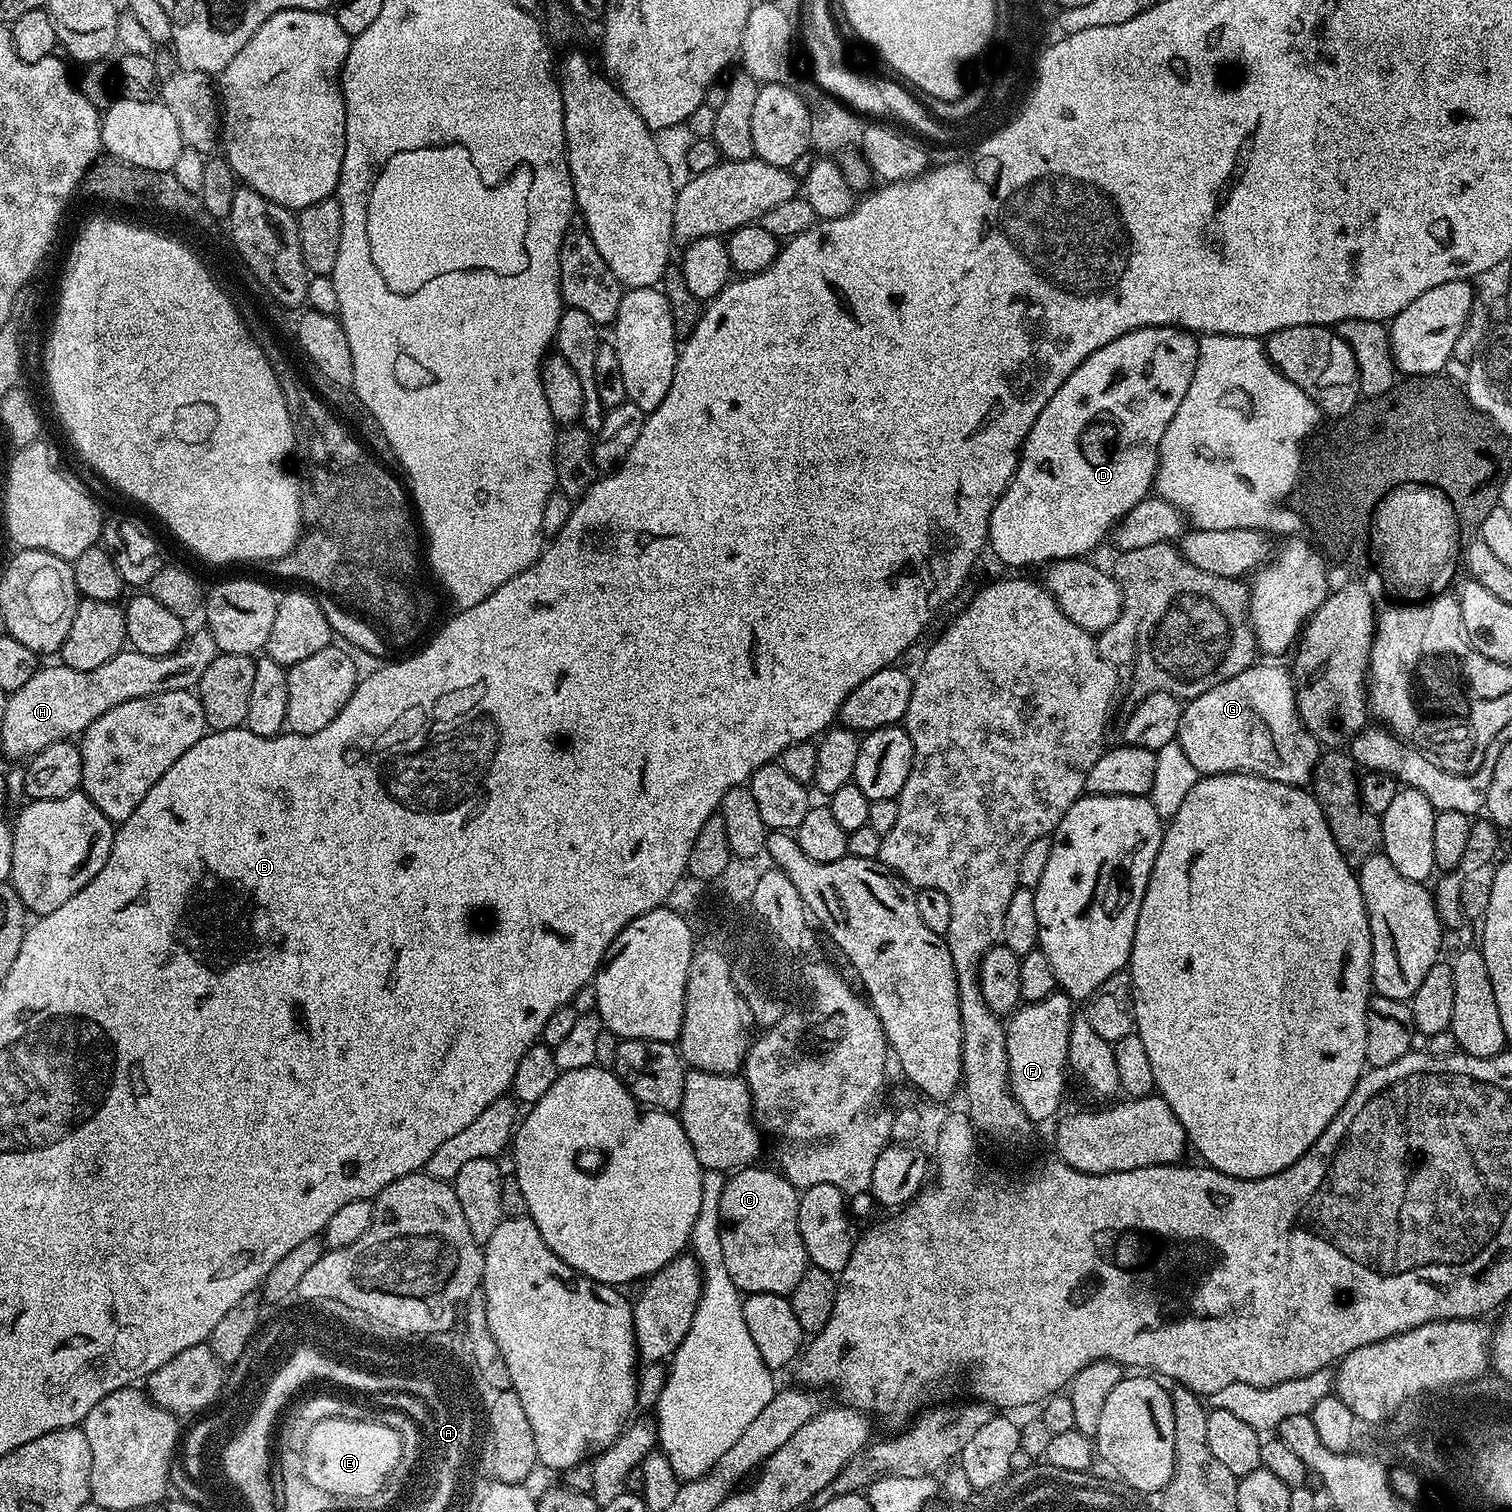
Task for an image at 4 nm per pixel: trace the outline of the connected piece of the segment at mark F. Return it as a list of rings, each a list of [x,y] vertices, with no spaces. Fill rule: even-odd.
[[[1057,990],[1038,1002],[1021,1003],[1007,1017],[1004,1033],[1008,1059],[1008,1089],[1033,1122],[1048,1119],[1051,1121],[1061,1111],[1059,1108],[1064,1100],[1064,1072],[1069,1071],[1068,1043],[1070,1022],[1074,1015],[1072,1007],[1072,997]]]

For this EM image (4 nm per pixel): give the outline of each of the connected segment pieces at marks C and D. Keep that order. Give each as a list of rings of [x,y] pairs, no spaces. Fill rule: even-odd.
[[[760,1166],[739,1169],[724,1181],[720,1207],[722,1258],[726,1258],[726,1270],[741,1293],[765,1292],[788,1296],[794,1286],[798,1286],[798,1278],[802,1278],[810,1266],[806,1246],[802,1246],[802,1234],[798,1230],[798,1189],[779,1171],[756,1167]]]
[[[1171,324],[1170,326],[1139,328],[1130,334],[1122,334],[1122,338],[1114,338],[1114,342],[1102,346],[1102,350],[1094,350],[1094,354],[1090,354],[1090,358],[1086,358],[1086,362],[1082,362],[1082,366],[1078,366],[1078,370],[1074,370],[1074,374],[1070,374],[1070,378],[1066,378],[1066,382],[1062,382],[1062,386],[1058,386],[1054,398],[1050,398],[1050,402],[1046,402],[1046,406],[1042,406],[1042,414],[1038,414],[1028,439],[1020,449],[1020,458],[1012,481],[1008,483],[1007,490],[990,514],[988,523],[990,552],[992,548],[993,554],[1002,563],[1009,564],[1012,568],[1028,568],[1031,564],[1047,566],[1054,560],[1074,560],[1087,557],[1092,554],[1088,552],[1094,551],[1103,540],[1107,541],[1122,517],[1130,510],[1134,510],[1134,506],[1138,506],[1138,502],[1145,500],[1153,491],[1162,434],[1166,434],[1166,426],[1170,426],[1170,418],[1174,418],[1178,406],[1182,406],[1182,398],[1186,398],[1186,390],[1190,390],[1199,349],[1200,345],[1193,333]]]

